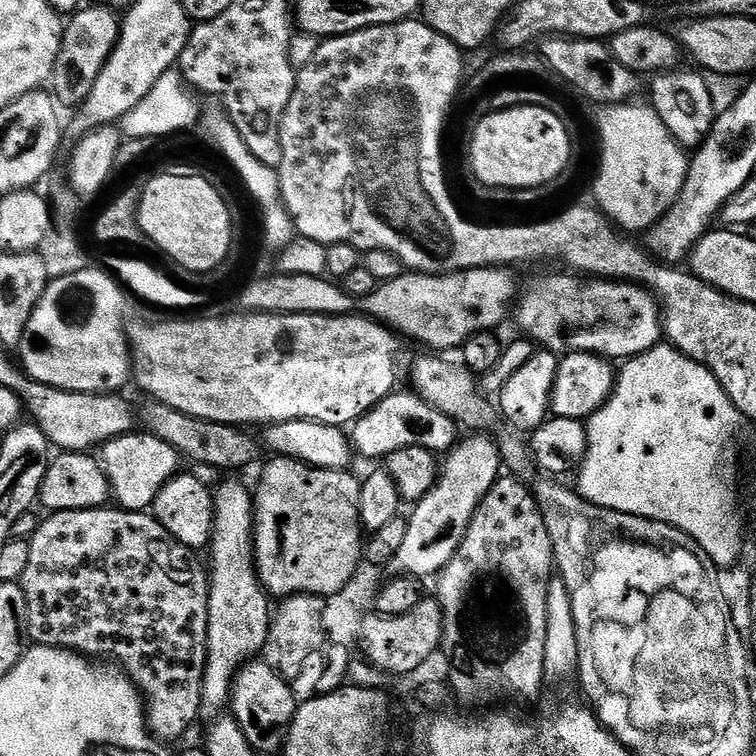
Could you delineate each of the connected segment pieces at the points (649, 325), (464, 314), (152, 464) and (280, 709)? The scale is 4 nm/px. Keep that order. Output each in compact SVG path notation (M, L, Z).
M552 272L530 281L528 289L521 296L519 293L515 301L516 324L530 339L540 343L537 345L552 350L595 353L601 358L631 358L661 343L658 305L643 287L564 272Z
M492 266L487 268L470 268L467 270L461 270L459 272L449 272L447 274L425 274L422 272L409 271L407 274L403 274L397 277L395 280L389 280L387 282L381 283L377 287L376 291L372 293L370 299L367 301L368 308L367 311L371 313L375 319L383 322L385 325L391 326L393 329L399 330L401 333L409 332L416 340L421 340L424 344L429 344L429 349L440 350L436 348L456 348L458 349L465 343L466 338L471 337L473 333L480 330L496 330L496 327L504 320L504 311L509 311L510 305L514 300L514 292L512 296L512 289L515 288L516 284L512 281L511 271L505 270L500 266Z
M131 432L113 438L103 445L102 450L103 470L110 485L111 495L125 511L147 511L160 488L172 479L179 471L180 462L182 463L182 455L177 449L149 432Z
M256 658L247 661L238 671L232 683L229 707L231 717L246 736L255 751L272 752L278 746L278 738L272 733L287 727L294 715L294 696L286 686L279 671Z

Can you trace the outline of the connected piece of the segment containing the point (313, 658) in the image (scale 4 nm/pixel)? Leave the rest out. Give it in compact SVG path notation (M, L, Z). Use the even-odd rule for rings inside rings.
M305 595L287 597L281 604L271 619L270 633L272 646L275 646L280 658L279 669L294 678L318 678L325 672L329 658L331 670L336 674L344 673L348 668L349 653L335 646L330 648L329 654L325 650L330 646L326 630L326 604L317 596Z

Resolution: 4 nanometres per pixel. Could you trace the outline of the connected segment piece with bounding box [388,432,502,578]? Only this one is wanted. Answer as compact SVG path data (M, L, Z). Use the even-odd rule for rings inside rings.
M482 432L468 436L466 440L457 441L445 455L436 485L411 509L413 512L407 519L406 539L388 565L391 571L396 571L394 573L421 578L433 577L441 572L444 560L440 550L437 550L439 541L447 533L460 534L465 531L479 503L499 478L502 461L495 441Z

